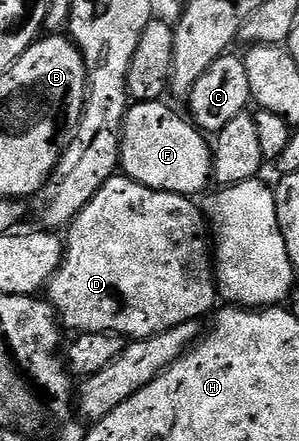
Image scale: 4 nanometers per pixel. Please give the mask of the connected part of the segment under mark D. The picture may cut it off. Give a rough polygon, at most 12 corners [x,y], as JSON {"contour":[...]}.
{"contour":[[117,173],[45,288],[71,333],[216,310],[194,198]]}

